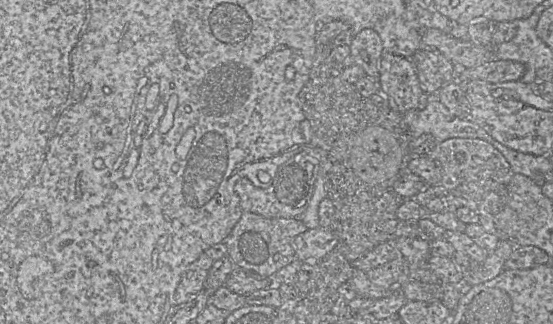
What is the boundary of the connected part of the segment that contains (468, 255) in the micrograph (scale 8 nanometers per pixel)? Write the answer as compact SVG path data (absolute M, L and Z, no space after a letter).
M445 230L443 239L454 247L452 259L462 272L464 290L497 277L515 248L506 240L499 240L494 252L489 254L465 233L450 230Z

